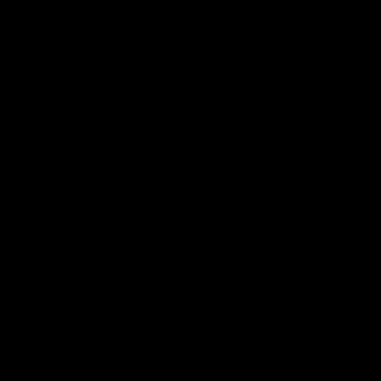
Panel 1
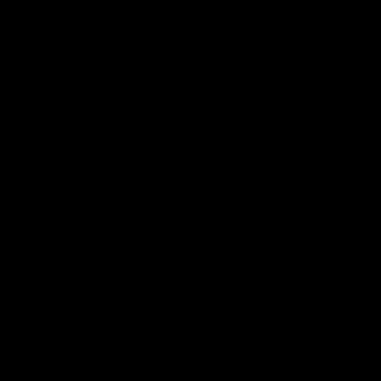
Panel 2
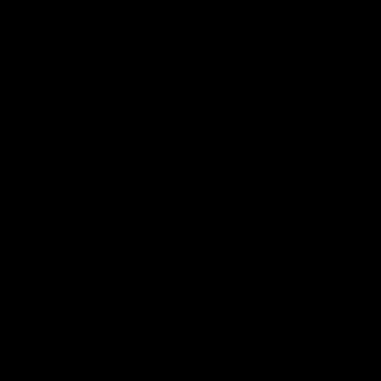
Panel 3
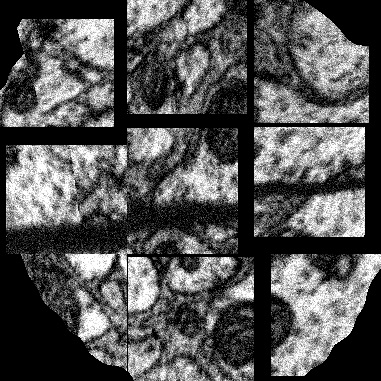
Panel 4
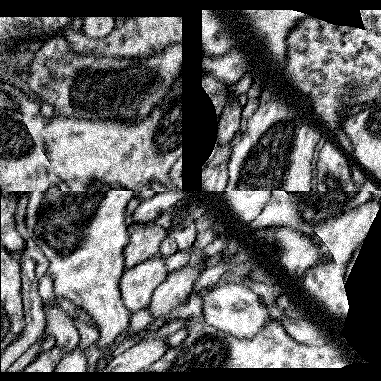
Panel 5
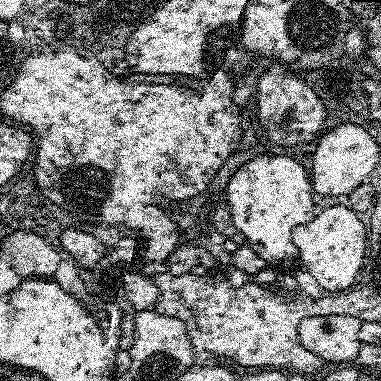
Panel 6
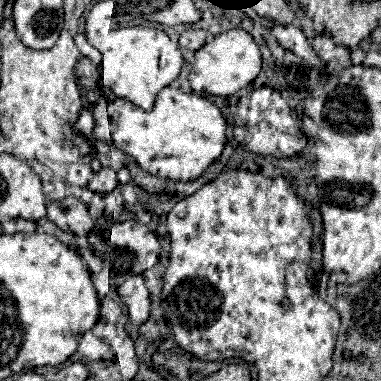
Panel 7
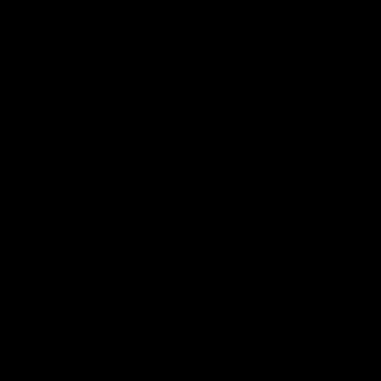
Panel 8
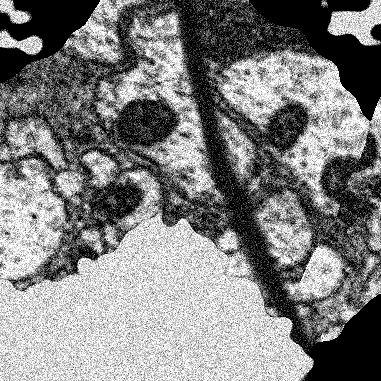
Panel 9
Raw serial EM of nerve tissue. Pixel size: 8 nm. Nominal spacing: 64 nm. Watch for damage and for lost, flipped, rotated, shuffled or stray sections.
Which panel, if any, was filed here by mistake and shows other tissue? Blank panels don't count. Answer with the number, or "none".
5

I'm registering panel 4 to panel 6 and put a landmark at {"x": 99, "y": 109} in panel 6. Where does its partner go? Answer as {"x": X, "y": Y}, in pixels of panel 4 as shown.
{"x": 303, "y": 151}

